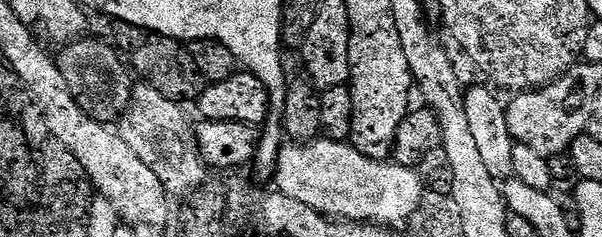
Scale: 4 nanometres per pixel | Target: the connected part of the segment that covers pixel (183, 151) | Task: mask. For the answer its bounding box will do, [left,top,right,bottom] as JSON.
[117,84,205,196]

